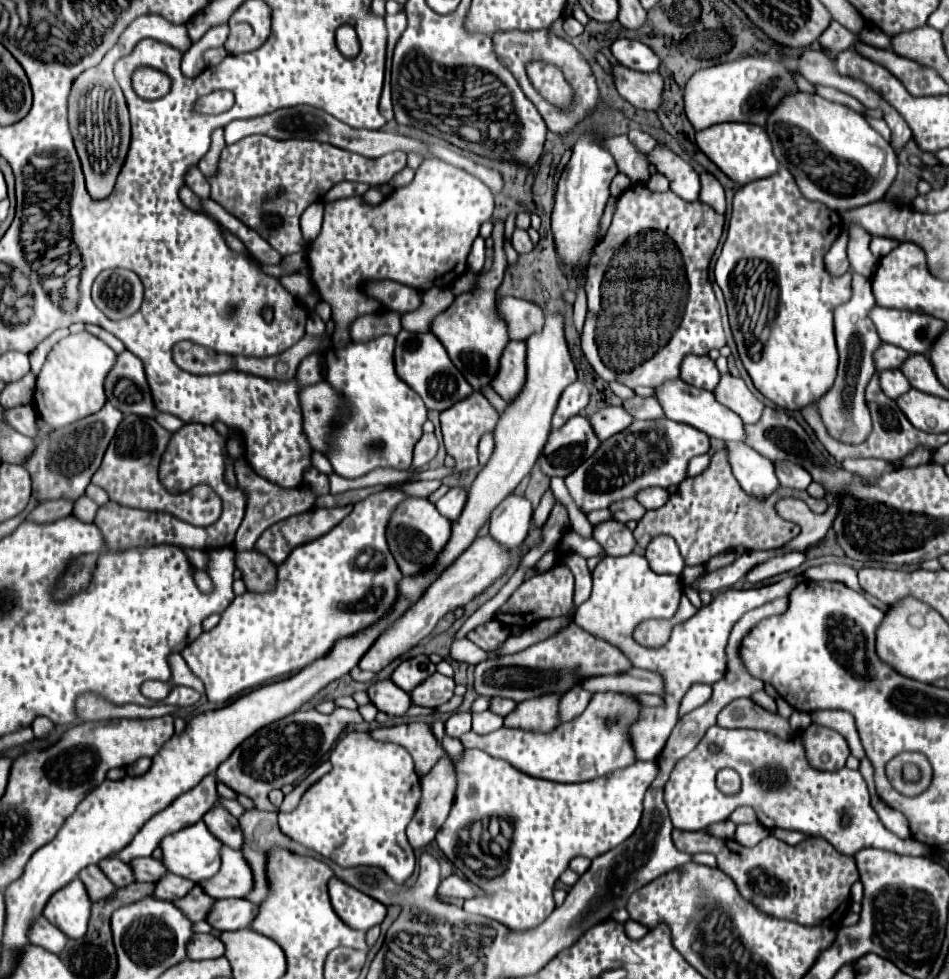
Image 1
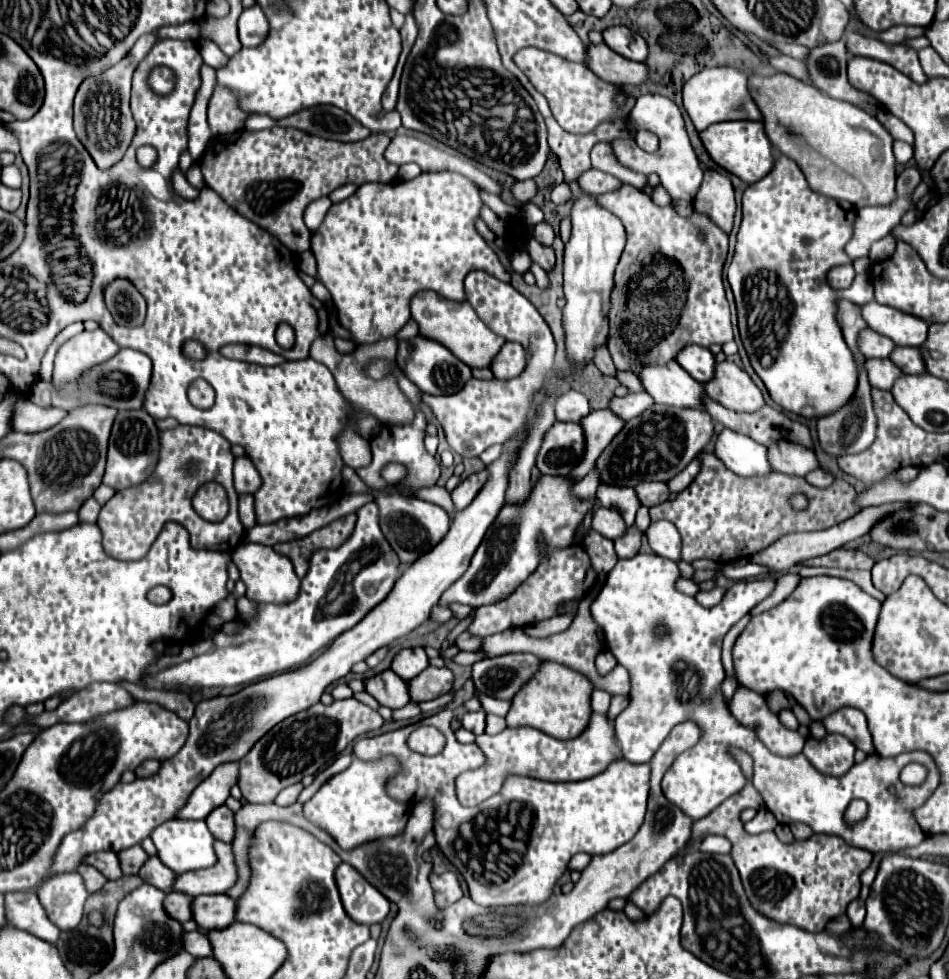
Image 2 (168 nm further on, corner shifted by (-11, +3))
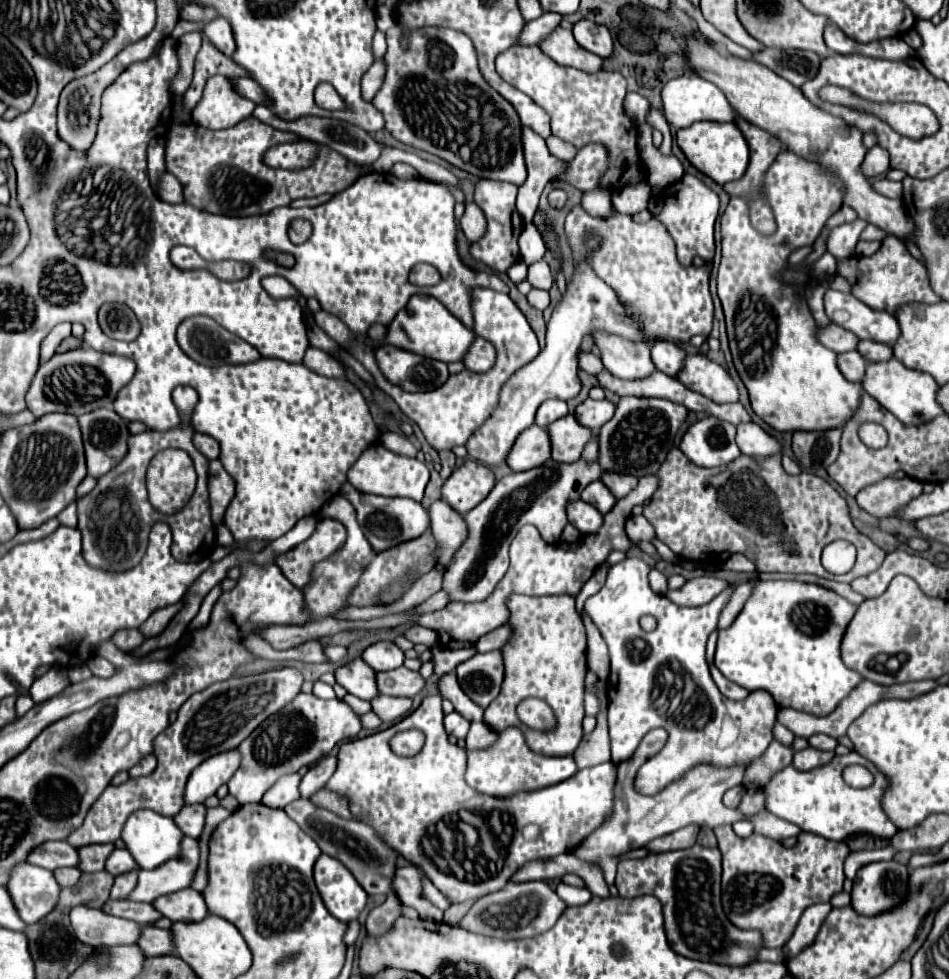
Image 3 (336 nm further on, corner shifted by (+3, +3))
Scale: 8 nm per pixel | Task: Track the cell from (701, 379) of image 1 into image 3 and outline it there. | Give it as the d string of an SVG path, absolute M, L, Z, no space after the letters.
M654 341L650 355L652 355L652 363L656 365L656 369L666 375L676 375L682 369L682 363L686 357L686 353L670 341Z

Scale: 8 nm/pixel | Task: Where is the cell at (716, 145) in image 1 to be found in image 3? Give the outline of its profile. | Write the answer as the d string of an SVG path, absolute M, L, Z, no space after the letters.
M692 123L692 127L684 127L676 133L676 143L686 155L686 159L712 181L724 185L728 181L736 181L748 167L748 143L742 131L734 123Z

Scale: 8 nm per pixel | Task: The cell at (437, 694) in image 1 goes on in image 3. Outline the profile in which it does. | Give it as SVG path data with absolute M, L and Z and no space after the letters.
M398 667L392 671L376 673L376 685L382 695L392 697L414 697L422 687L424 679L418 671L410 671L406 667Z

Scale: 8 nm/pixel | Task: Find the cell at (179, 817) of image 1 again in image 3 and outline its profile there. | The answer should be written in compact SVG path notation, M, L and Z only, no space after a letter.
M230 749L224 753L218 753L210 759L206 759L204 763L200 763L188 779L186 785L186 803L202 803L206 797L214 795L216 789L224 783L228 783L228 779L234 775L234 771L240 767L240 751L238 749Z

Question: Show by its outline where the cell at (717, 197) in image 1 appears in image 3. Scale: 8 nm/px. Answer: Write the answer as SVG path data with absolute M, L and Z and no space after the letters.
M684 175L680 181L676 181L674 185L666 187L662 191L662 205L664 207L660 209L660 213L654 215L654 219L658 219L666 227L670 237L674 239L678 261L684 267L692 265L694 257L712 261L712 257L714 257L714 223L718 217L718 195L710 187L706 187L698 177Z

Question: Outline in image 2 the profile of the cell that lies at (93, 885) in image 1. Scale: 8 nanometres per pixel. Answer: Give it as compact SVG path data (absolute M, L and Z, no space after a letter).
M80 865L78 873L84 877L84 883L86 883L86 887L88 887L90 893L100 891L108 883L108 879L96 867L92 867L92 865Z

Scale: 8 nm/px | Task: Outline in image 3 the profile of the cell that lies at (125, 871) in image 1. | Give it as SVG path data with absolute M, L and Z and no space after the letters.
M44 841L42 845L34 847L34 851L30 851L26 861L32 865L54 871L58 867L76 867L78 865L78 853L66 841Z

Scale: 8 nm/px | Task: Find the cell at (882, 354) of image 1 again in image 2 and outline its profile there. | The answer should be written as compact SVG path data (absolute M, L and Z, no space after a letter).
M864 329L860 333L860 351L864 351L864 355L870 357L880 357L886 359L890 357L890 353L896 349L896 343L884 335L878 335L872 329Z

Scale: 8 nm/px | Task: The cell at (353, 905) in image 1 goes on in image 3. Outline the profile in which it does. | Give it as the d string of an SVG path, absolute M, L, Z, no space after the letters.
M322 853L314 865L314 881L326 909L338 921L358 919L368 895L338 859Z

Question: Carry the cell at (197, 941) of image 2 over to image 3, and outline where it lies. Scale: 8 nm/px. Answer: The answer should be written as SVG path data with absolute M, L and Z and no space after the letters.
M142 927L136 945L140 947L142 955L146 955L146 957L168 955L168 953L174 951L170 931L168 929L158 929L158 927Z

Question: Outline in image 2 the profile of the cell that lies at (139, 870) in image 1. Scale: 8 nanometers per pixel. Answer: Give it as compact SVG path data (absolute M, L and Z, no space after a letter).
M134 845L126 851L120 851L120 867L124 867L124 875L138 875L140 867L148 861L146 851L142 849L142 845Z

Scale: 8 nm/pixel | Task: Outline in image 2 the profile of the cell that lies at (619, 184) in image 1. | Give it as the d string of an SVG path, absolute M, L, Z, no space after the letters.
M590 169L588 173L584 173L580 177L580 189L582 191L592 191L596 195L602 195L602 193L608 193L608 191L618 191L622 187L622 181L608 175L608 173L602 173L598 169Z

